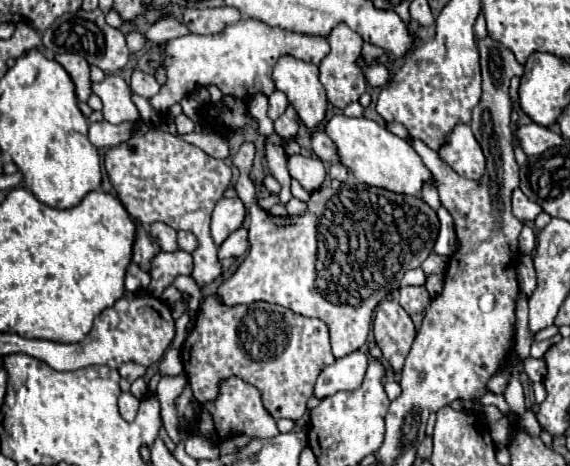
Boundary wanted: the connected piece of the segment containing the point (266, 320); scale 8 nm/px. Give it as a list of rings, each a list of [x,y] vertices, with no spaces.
[[[213,295],[207,297],[203,307],[197,313],[195,329],[189,333],[187,341],[181,349],[181,359],[185,365],[187,381],[193,387],[193,395],[199,403],[213,403],[219,397],[221,381],[229,377],[239,377],[245,383],[251,383],[259,389],[263,405],[275,417],[301,419],[307,413],[307,399],[313,395],[313,385],[323,367],[331,365],[335,357],[331,355],[329,345],[329,327],[321,319],[311,319],[293,313],[291,309],[269,305],[269,303],[251,303],[251,305],[235,305],[227,307]]]

